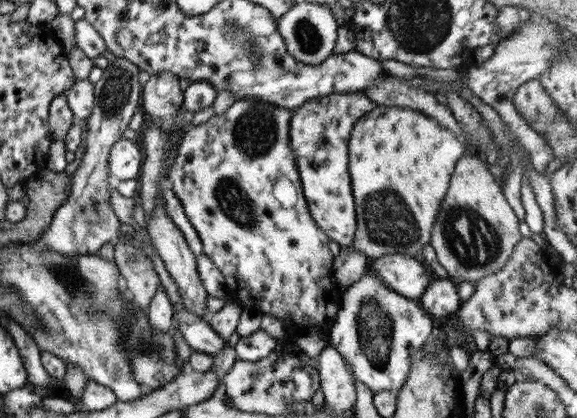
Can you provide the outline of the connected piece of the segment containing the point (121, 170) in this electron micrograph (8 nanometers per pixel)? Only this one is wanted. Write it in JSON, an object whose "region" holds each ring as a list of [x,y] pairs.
{"region":[[[117,139],[109,151],[109,173],[115,182],[137,180],[143,166],[143,152],[133,140]]]}

